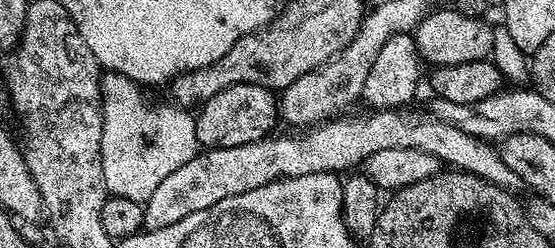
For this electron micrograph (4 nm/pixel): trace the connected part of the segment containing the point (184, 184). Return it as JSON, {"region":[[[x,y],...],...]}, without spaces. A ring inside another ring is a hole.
{"region":[[[384,109],[370,112],[370,117],[365,119],[331,119],[310,128],[304,132],[307,134],[303,137],[270,135],[265,140],[250,145],[198,152],[196,157],[183,163],[179,171],[171,171],[171,175],[167,175],[167,179],[163,179],[163,183],[159,183],[159,187],[155,187],[155,191],[149,194],[144,206],[144,228],[152,231],[171,227],[171,223],[185,221],[207,207],[215,207],[219,199],[243,195],[243,191],[255,191],[255,187],[263,187],[281,177],[332,173],[349,169],[352,165],[360,166],[371,155],[375,155],[375,151],[391,151],[391,147],[411,147],[427,151],[427,155],[435,155],[454,170],[473,173],[500,189],[517,191],[522,188],[519,175],[515,175],[515,171],[511,171],[507,163],[503,163],[500,148],[496,144],[482,141],[475,135],[467,135],[467,131],[459,131],[459,127],[451,127],[428,115],[419,117],[405,112],[409,111]]]}

